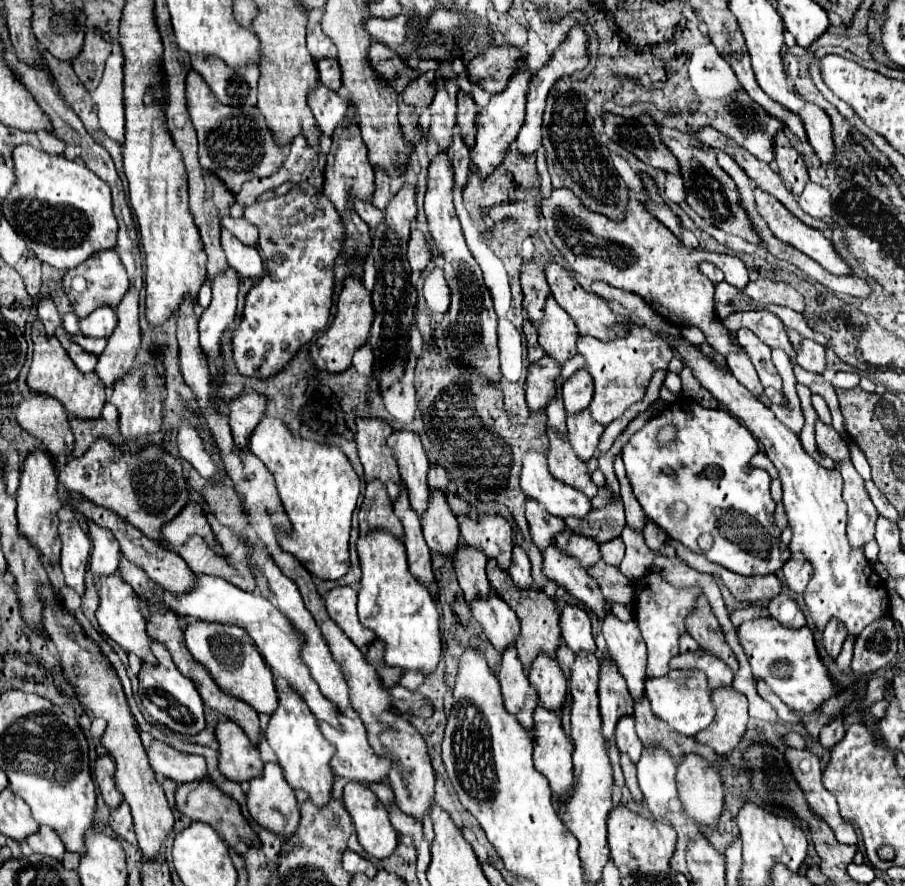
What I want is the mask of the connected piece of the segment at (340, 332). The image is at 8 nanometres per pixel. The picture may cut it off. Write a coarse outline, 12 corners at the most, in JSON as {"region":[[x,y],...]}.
{"region":[[348,276],[332,324],[308,348],[318,372],[342,374],[368,340],[370,292]]}

